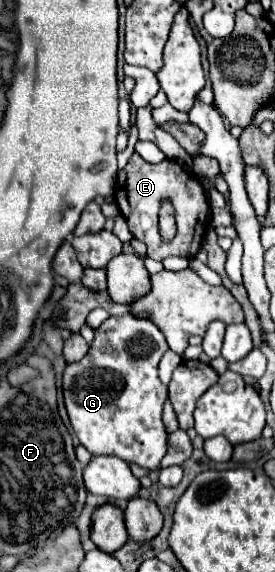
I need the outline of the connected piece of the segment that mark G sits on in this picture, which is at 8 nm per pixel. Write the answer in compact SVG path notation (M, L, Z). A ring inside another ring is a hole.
M111 316L95 330L95 340L85 358L71 362L63 372L63 396L71 418L71 426L79 442L95 456L109 454L125 462L135 462L147 470L157 470L167 452L167 430L161 422L161 410L167 400L167 386L157 376L157 364L169 350L163 332L135 316Z

